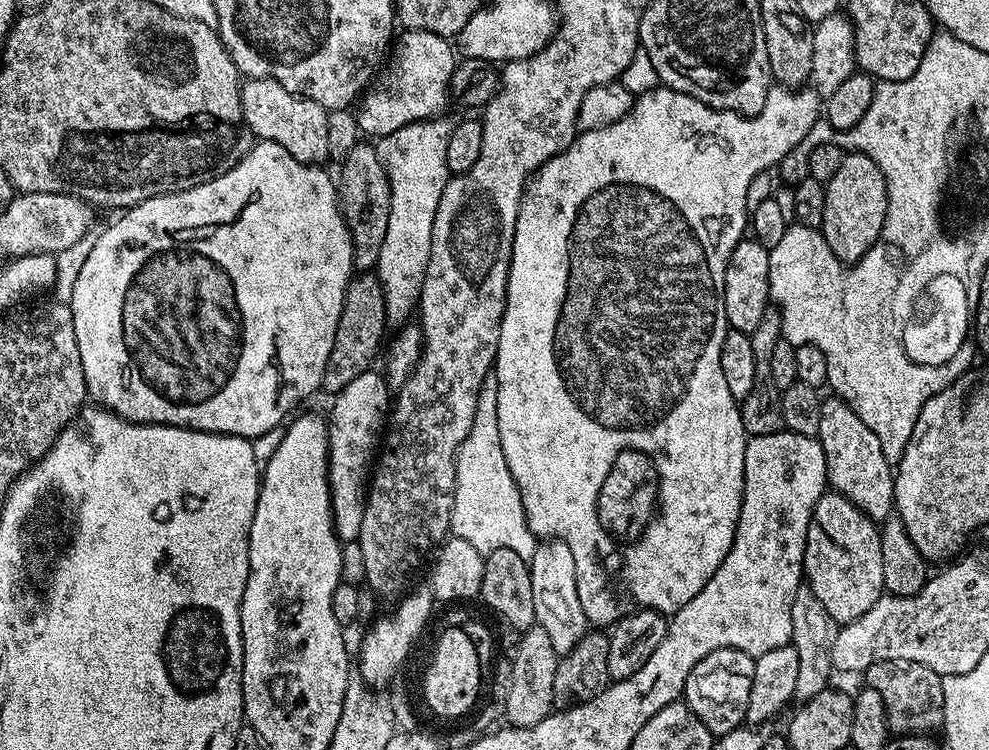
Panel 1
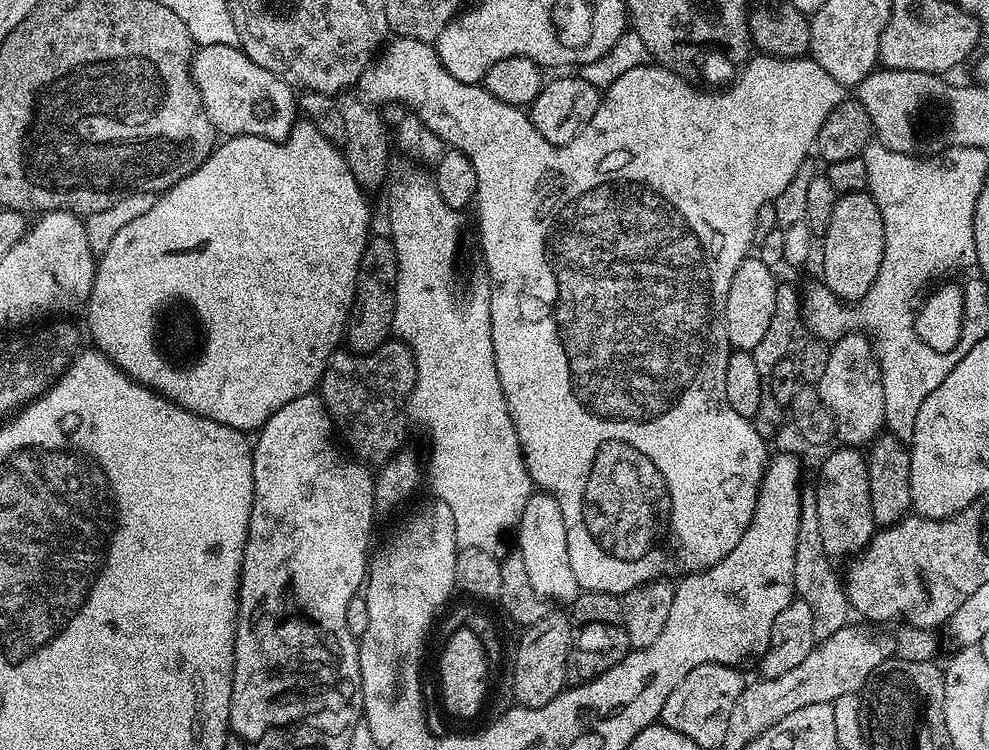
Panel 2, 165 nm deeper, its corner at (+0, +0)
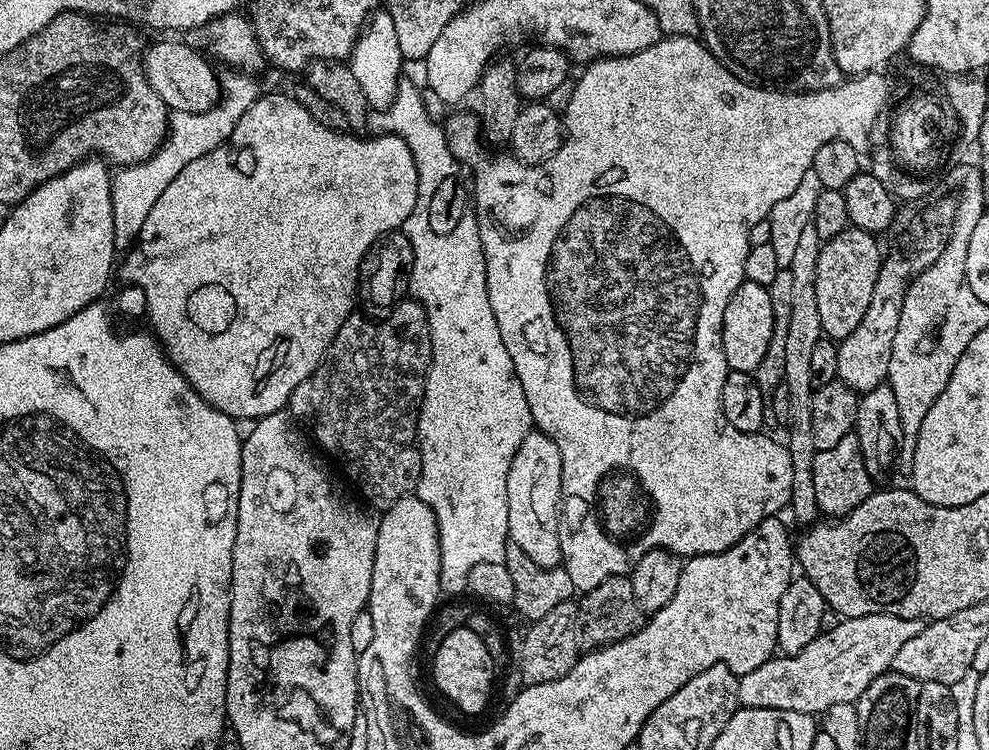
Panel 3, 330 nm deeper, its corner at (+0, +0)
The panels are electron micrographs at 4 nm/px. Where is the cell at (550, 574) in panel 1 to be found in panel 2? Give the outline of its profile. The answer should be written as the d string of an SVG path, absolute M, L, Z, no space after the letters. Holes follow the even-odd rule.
M543 490L533 491L526 502L526 510L522 510L520 525L514 533L515 547L522 554L522 563L526 566L526 574L530 578L530 586L534 586L536 593L549 602L571 605L572 601L580 595L582 589L574 578L574 569L570 566L570 546L566 546L566 522L562 522L562 510L558 502Z

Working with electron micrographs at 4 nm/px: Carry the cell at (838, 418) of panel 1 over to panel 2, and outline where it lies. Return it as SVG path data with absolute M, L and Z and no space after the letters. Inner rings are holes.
M848 330L832 344L830 350L830 359L826 365L826 370L822 373L822 382L818 382L815 388L822 398L822 402L826 402L826 410L830 410L830 414L836 423L836 440L841 445L849 448L863 449L872 443L877 436L881 435L884 423L884 383L882 382L882 374L880 373L880 362L876 359L876 349L873 341L869 339L863 331Z

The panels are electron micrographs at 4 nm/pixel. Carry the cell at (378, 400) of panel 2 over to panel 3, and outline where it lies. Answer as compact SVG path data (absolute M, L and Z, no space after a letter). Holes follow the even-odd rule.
M411 298L401 300L390 314L376 319L380 320L367 320L359 314L348 316L324 355L323 362L314 374L310 374L310 378L298 385L298 390L294 390L288 399L287 407L329 457L332 455L340 459L349 478L360 487L359 495L373 509L383 510L398 502L398 498L415 493L416 484L420 481L416 423L424 397L424 377L432 364L432 335L426 310Z

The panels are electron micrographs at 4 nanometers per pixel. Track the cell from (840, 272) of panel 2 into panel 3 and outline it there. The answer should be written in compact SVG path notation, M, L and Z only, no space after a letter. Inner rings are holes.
M849 226L833 240L825 240L820 245L816 275L818 315L822 318L824 336L829 340L845 340L866 315L882 259L880 244L876 240L879 239L873 233Z

